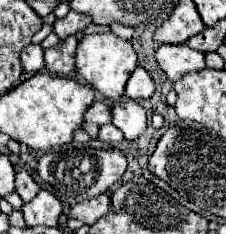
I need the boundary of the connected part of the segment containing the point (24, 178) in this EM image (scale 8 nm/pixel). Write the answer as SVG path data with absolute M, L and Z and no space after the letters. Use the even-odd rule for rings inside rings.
M20 170L16 174L16 192L20 194L20 198L24 202L30 202L38 194L38 190L40 190L40 186L36 184L36 180L26 170Z

